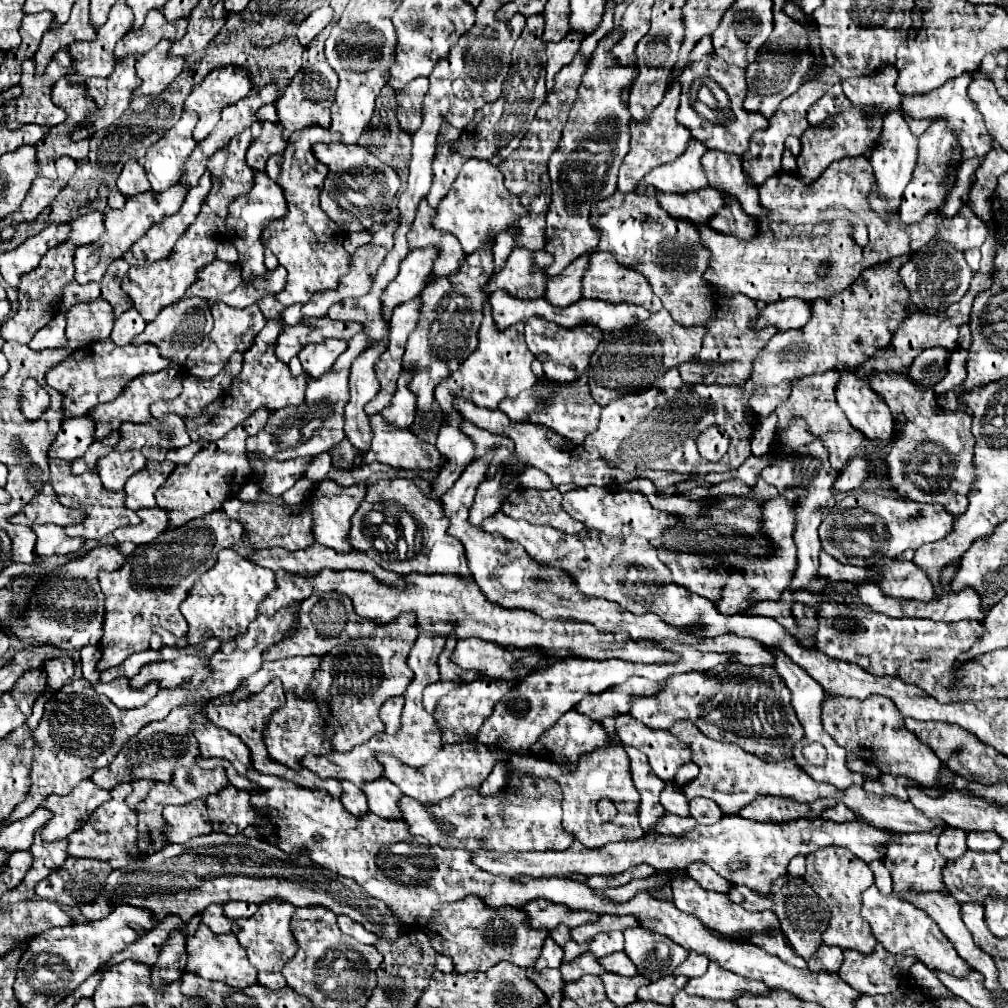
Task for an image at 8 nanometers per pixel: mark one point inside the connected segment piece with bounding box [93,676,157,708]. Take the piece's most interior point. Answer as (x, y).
(118, 691)

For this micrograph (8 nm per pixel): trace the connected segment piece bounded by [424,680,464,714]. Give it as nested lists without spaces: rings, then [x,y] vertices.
[[[458,680],[458,682],[436,682],[436,684],[430,684],[426,690],[424,690],[424,708],[434,714],[436,710],[436,704],[438,700],[444,696],[444,690],[452,690],[456,686],[460,686],[464,680]]]

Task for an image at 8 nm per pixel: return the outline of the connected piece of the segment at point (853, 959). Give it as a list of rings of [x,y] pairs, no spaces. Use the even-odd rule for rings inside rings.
[[[882,946],[862,956],[856,950],[844,952],[844,964],[838,970],[854,990],[862,994],[888,994],[906,980],[910,966],[916,960],[902,954],[890,954]]]

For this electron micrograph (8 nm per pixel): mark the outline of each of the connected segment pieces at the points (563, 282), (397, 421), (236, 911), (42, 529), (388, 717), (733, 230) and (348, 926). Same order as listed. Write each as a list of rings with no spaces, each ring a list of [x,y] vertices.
[[[588,254],[574,260],[562,274],[558,274],[558,278],[548,280],[546,294],[544,294],[546,300],[552,306],[560,306],[560,308],[566,308],[572,302],[580,300],[582,276],[586,272],[586,266],[588,266]]]
[[[402,370],[400,378],[398,378],[398,390],[390,402],[390,406],[386,410],[382,410],[382,416],[400,428],[408,428],[414,418],[416,418],[416,410],[414,410],[414,394],[410,394],[410,378],[412,378],[414,370]]]
[[[228,902],[224,904],[224,914],[230,918],[230,920],[238,920],[238,918],[250,918],[254,916],[258,910],[256,904],[250,904],[250,902]]]
[[[42,524],[42,526],[32,526],[34,534],[38,536],[34,552],[38,556],[64,556],[64,554],[74,554],[82,546],[82,538],[70,538],[66,536],[64,528],[54,526],[54,524]]]
[[[396,696],[396,698],[388,698],[382,708],[380,708],[380,718],[386,726],[386,734],[394,734],[400,730],[400,716],[402,716],[402,706],[404,706],[404,698]]]
[[[722,192],[722,196],[726,198],[726,206],[722,206],[722,210],[718,214],[714,214],[714,218],[710,218],[710,226],[720,232],[720,234],[732,234],[740,240],[750,240],[758,234],[758,226],[754,222],[754,216],[744,214],[742,206],[738,206],[738,200],[732,198],[732,194]]]
[[[338,916],[338,926],[340,926],[340,930],[342,930],[344,934],[354,937],[363,944],[374,945],[376,943],[375,941],[378,940],[375,934],[368,932],[361,924],[352,922],[352,920],[346,918],[346,916]]]

